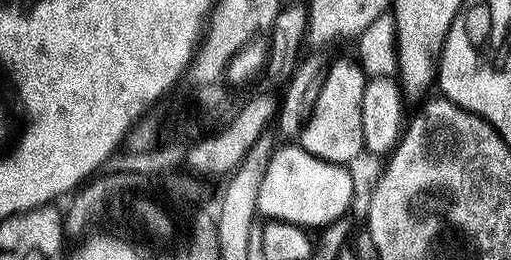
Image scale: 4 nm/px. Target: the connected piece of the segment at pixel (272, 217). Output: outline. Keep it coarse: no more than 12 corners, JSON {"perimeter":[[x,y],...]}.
{"perimeter":[[276,150],[257,212],[321,231],[353,205],[346,166]]}

